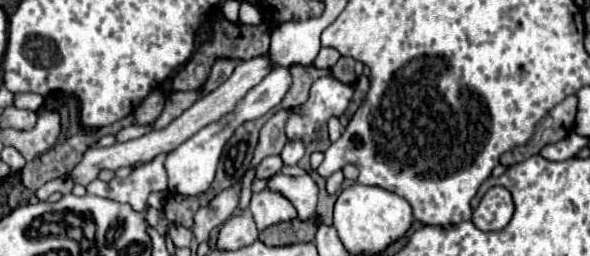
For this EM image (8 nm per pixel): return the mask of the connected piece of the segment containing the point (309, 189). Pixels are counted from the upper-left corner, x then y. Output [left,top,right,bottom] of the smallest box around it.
[268,174,318,220]

